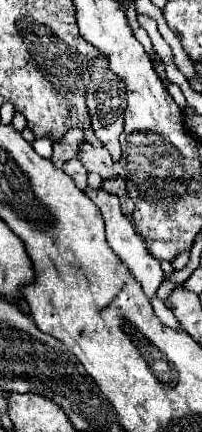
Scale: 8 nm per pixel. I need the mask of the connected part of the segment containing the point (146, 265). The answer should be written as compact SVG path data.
M87 185L87 189L85 189L85 195L87 195L87 197L99 207L99 211L101 211L101 217L103 217L103 221L105 221L105 233L107 233L107 243L109 243L109 247L121 257L121 261L129 267L129 271L133 273L133 277L143 285L145 295L151 299L151 297L155 295L157 287L159 287L161 281L163 281L163 271L161 271L159 261L157 261L153 255L149 255L149 251L147 251L147 247L145 247L145 241L135 233L131 219L123 215L121 205L119 205L119 197L113 195L113 193L107 193L103 187L93 189L93 187L89 187L89 185Z

